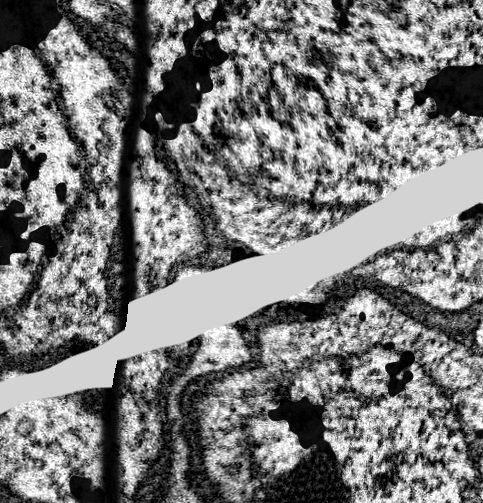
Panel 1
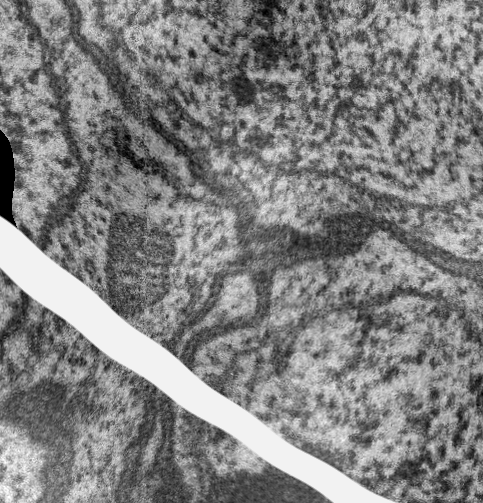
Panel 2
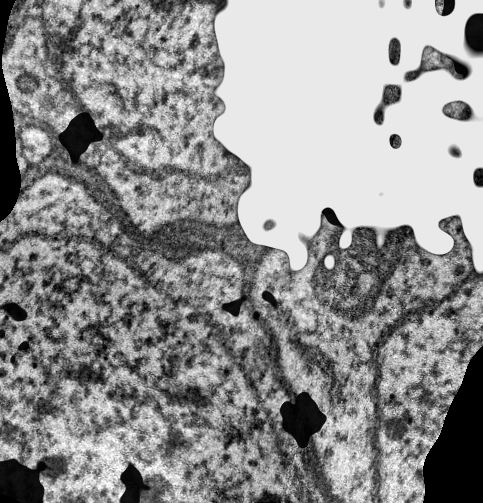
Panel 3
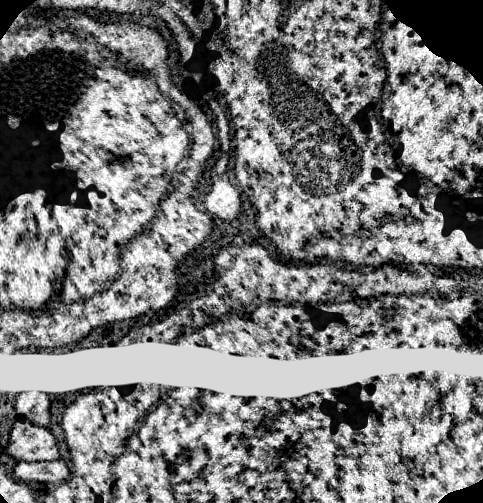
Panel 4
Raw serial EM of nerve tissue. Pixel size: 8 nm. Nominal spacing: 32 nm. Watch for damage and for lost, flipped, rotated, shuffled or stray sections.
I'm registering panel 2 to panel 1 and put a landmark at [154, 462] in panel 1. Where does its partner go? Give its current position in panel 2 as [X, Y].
[138, 450]

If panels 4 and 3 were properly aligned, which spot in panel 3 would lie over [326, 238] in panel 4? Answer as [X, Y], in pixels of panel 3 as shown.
[289, 322]

